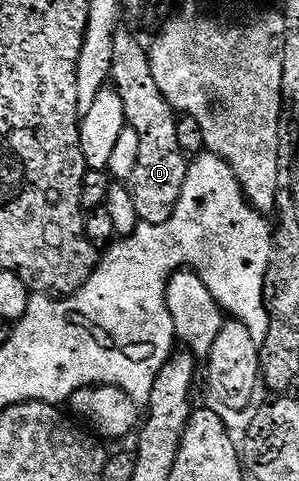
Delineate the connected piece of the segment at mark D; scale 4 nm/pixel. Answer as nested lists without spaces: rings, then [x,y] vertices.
[[[119,26],[113,42],[113,56],[110,79],[123,101],[126,122],[136,129],[140,136],[140,158],[136,160],[136,169],[132,169],[132,177],[128,181],[128,190],[132,197],[132,205],[136,205],[139,220],[144,223],[163,223],[176,209],[180,201],[180,193],[184,189],[188,156],[180,149],[180,141],[176,137],[178,115],[172,105],[160,93],[156,85],[156,77],[152,77],[150,52],[126,28]]]

